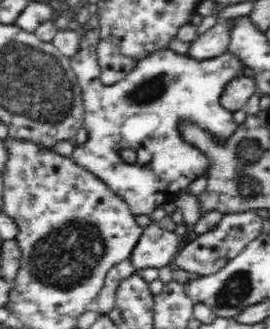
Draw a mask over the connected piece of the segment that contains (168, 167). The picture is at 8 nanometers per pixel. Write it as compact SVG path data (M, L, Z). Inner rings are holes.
M92 16L86 34L82 36L82 50L76 52L76 56L70 58L70 66L74 76L78 79L84 105L84 126L88 130L87 142L75 148L72 159L80 166L87 167L107 187L119 194L124 202L131 206L132 214L149 215L156 207L162 207L163 201L169 193L178 194L188 188L188 185L199 176L206 175L210 170L209 162L196 146L184 141L179 133L178 123L181 120L192 120L204 131L210 131L212 135L226 140L237 130L237 124L232 114L225 110L220 103L222 92L236 76L243 76L240 59L230 52L208 59L194 59L186 54L178 54L169 48L157 50L148 55L146 60L121 79L121 82L104 84L100 78L101 68L97 59L98 17ZM123 149L132 149L136 152L137 160L134 164L124 162L119 154Z

